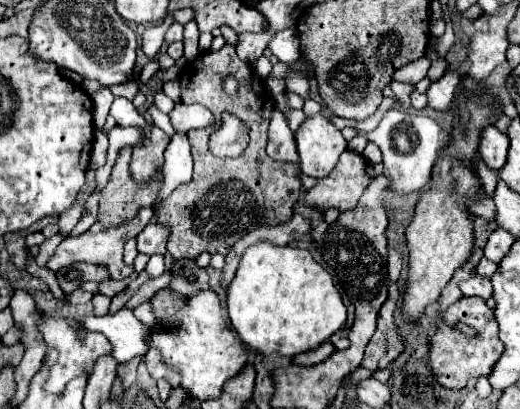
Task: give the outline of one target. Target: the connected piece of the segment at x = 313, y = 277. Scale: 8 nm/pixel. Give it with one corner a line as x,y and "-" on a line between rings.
256,243
246,249
246,255
240,259
240,267
236,271
234,281
228,287
228,313
238,337
254,351
262,355
280,355
280,357
296,357
304,351
316,349
326,339
330,339
338,329
346,323
346,307
334,281
328,271
324,271
306,249
298,249
292,245
280,247
274,243

